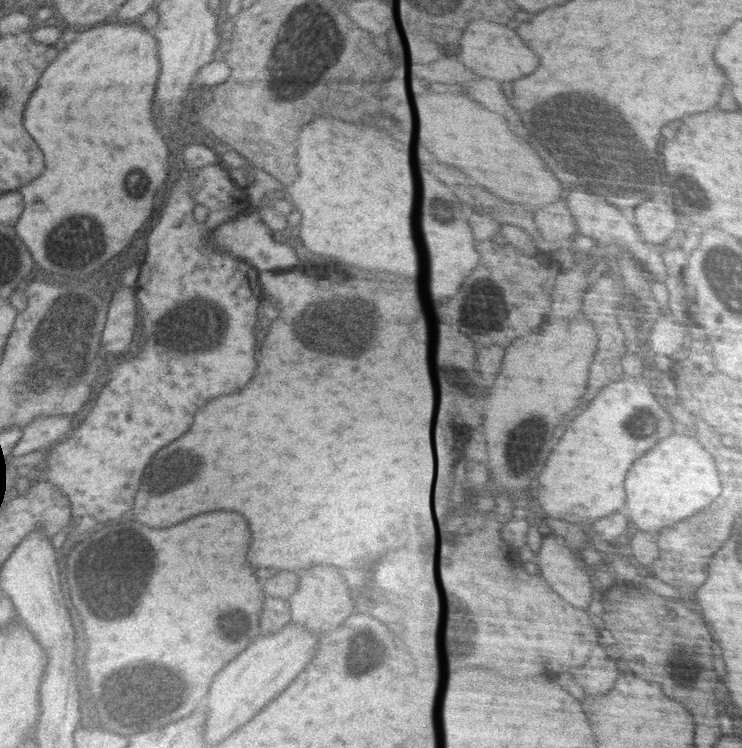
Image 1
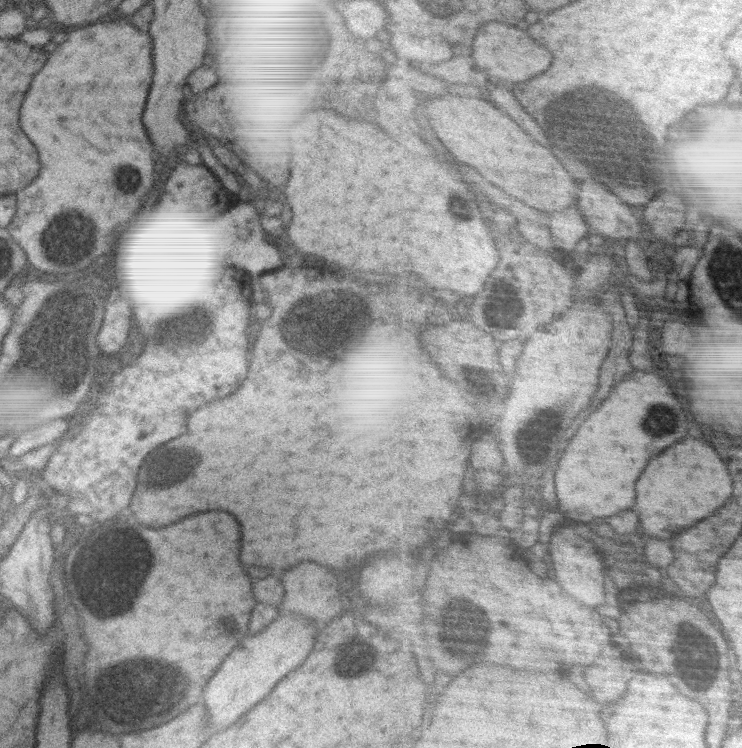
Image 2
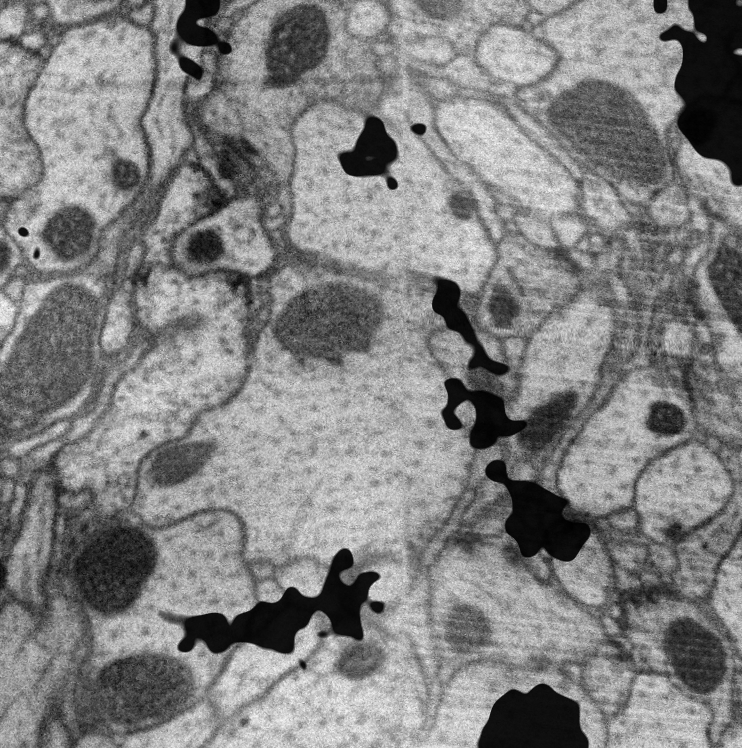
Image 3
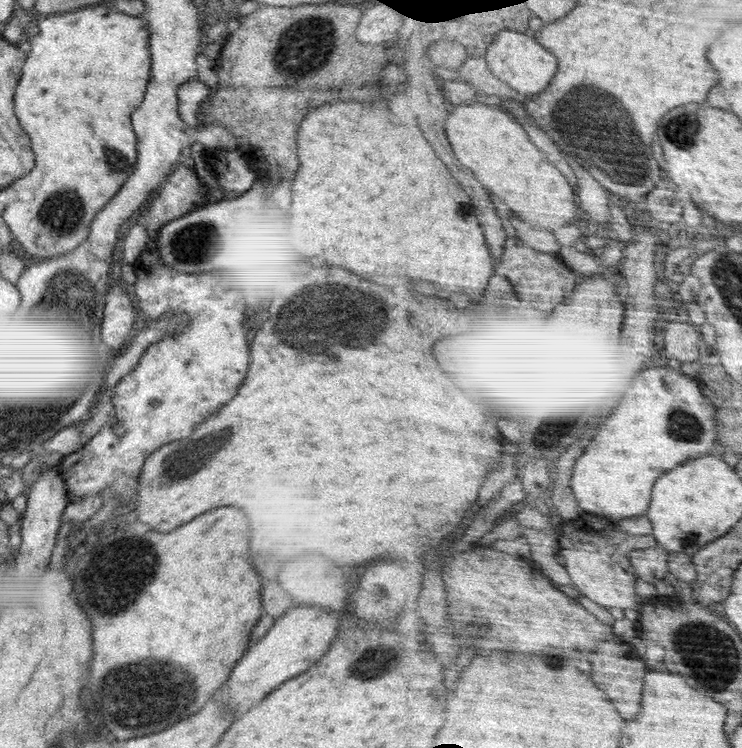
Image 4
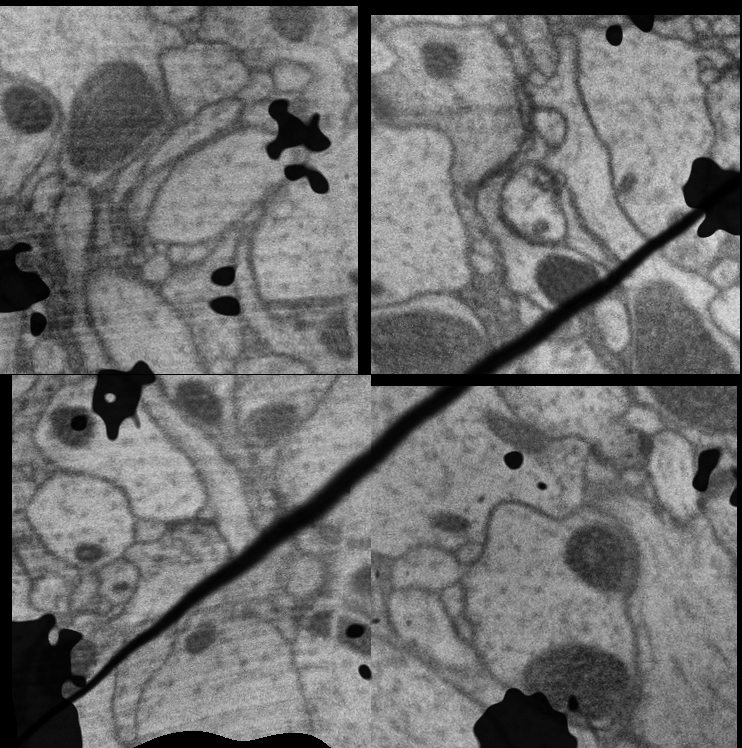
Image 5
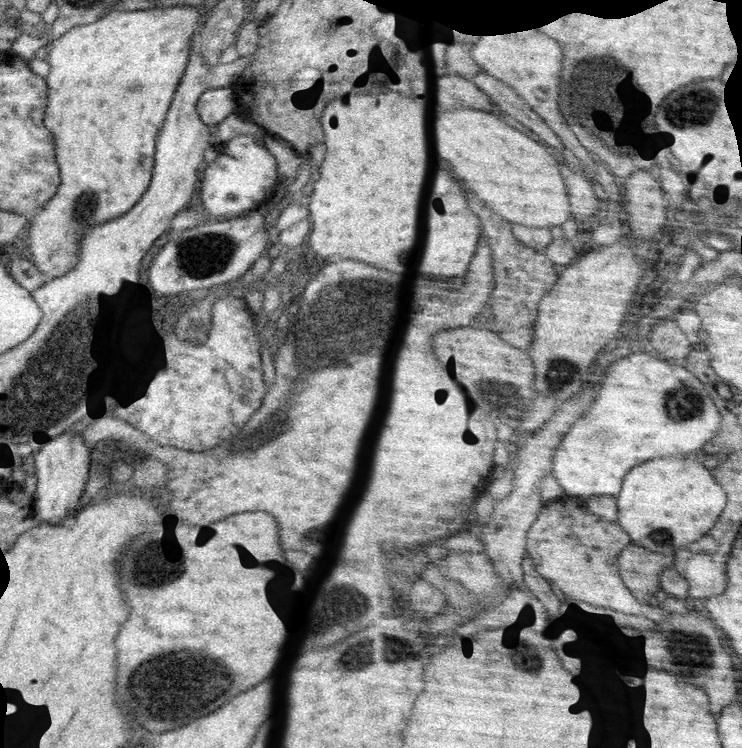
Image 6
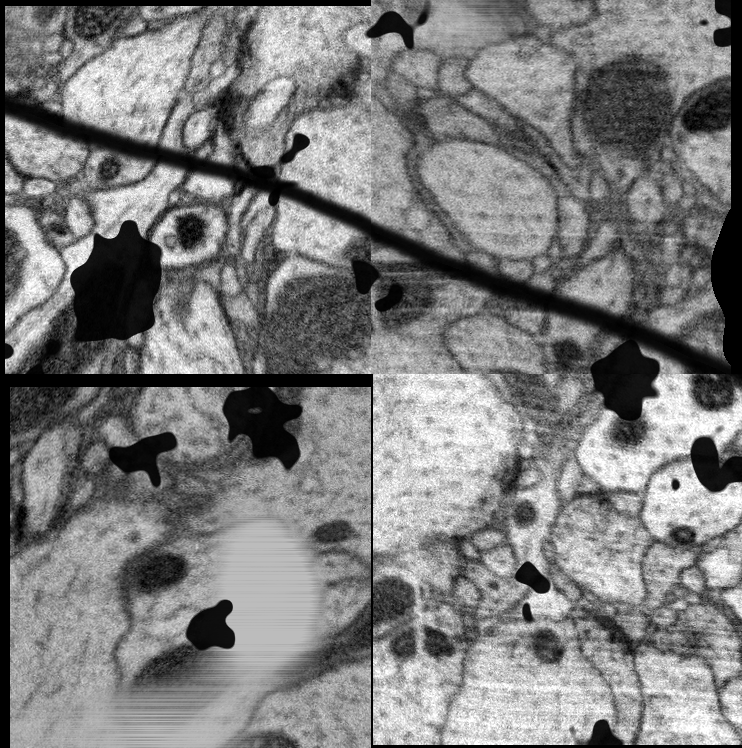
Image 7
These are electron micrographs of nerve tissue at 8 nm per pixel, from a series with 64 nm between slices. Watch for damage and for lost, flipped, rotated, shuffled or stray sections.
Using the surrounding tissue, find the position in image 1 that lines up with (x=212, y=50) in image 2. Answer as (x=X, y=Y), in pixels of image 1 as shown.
(x=222, y=49)

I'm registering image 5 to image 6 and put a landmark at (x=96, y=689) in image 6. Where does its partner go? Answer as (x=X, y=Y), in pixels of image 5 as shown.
(x=653, y=682)

